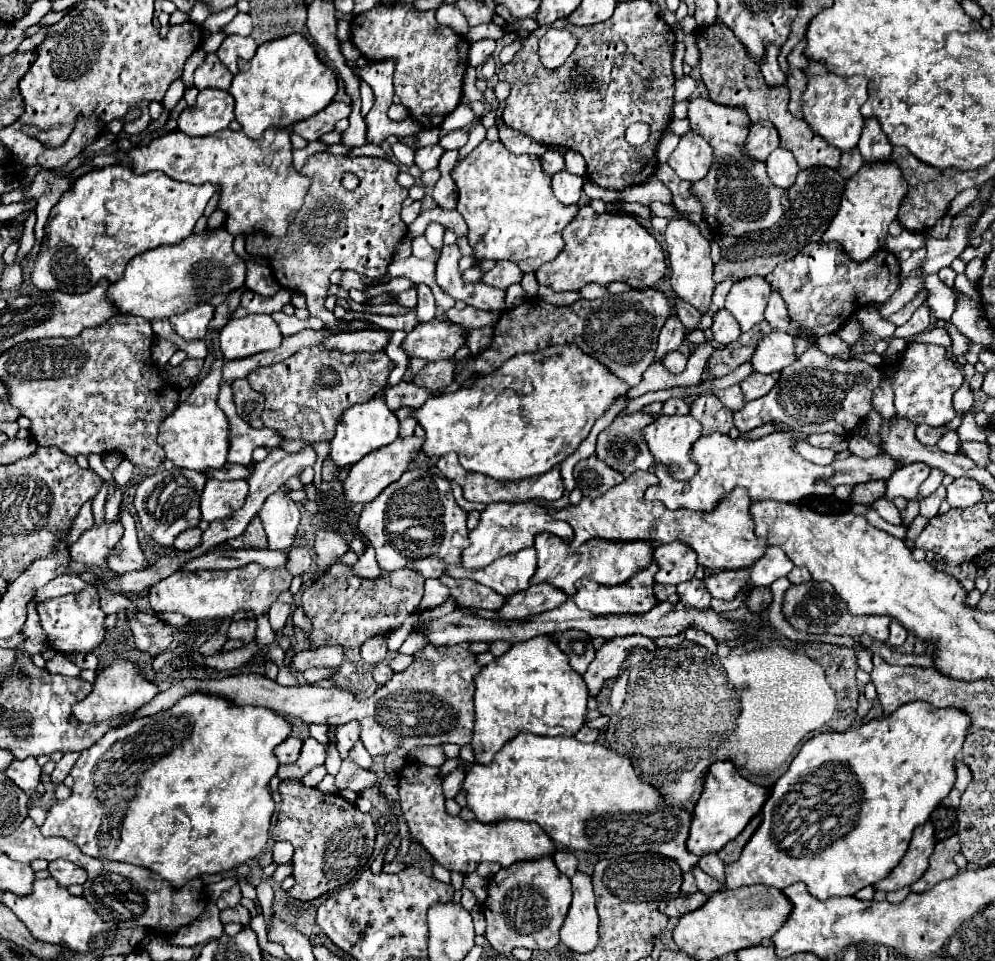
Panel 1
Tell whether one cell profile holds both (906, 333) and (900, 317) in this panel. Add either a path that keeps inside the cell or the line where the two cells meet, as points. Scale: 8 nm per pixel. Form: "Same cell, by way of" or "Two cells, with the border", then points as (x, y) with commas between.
Two cells, with the border (897, 327), (907, 323), (913, 316), (913, 313), (921, 305), (926, 304)

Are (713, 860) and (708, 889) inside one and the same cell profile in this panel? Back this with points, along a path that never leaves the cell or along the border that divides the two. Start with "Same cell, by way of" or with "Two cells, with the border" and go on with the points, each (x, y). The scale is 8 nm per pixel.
Two cells, with the border (698, 864), (701, 866), (701, 869), (705, 871), (707, 875), (710, 875), (715, 881), (718, 881), (718, 884), (724, 885)

